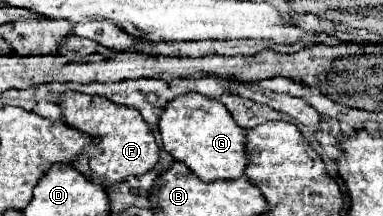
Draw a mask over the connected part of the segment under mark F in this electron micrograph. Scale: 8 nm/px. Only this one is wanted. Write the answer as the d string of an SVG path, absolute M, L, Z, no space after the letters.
M65 91L59 95L59 107L65 117L65 123L73 129L79 129L97 143L91 143L83 149L83 153L73 161L73 167L89 181L101 185L101 187L111 187L115 183L125 181L127 177L143 175L149 169L153 169L159 161L159 147L155 143L155 137L149 129L149 125L143 121L137 109L117 105L105 97L99 95L83 95L75 91Z

